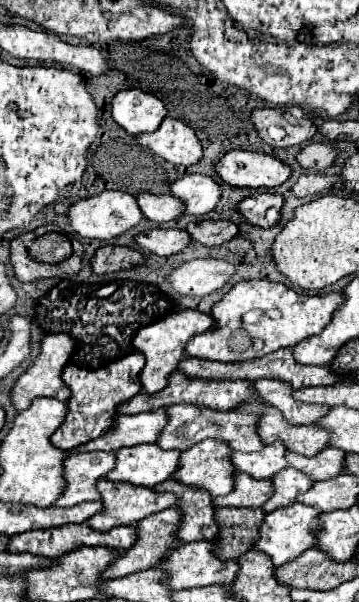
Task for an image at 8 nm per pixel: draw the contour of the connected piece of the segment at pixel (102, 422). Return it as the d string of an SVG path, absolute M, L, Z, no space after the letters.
M132 352L98 370L86 370L86 368L74 366L74 364L66 366L62 380L72 390L72 398L68 402L68 416L66 416L64 424L52 436L52 444L60 450L72 450L72 448L78 448L78 446L110 432L114 428L114 420L118 416L118 406L122 402L128 402L142 388L140 370L144 368L144 362L146 362L146 358L140 352Z

